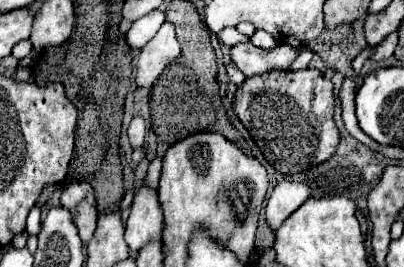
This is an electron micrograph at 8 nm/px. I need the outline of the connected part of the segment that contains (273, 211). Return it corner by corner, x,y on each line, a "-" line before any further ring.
280,182
274,186
268,206
266,206
266,224
270,230
278,230
282,222
306,200
310,198
310,190
306,184
300,182

